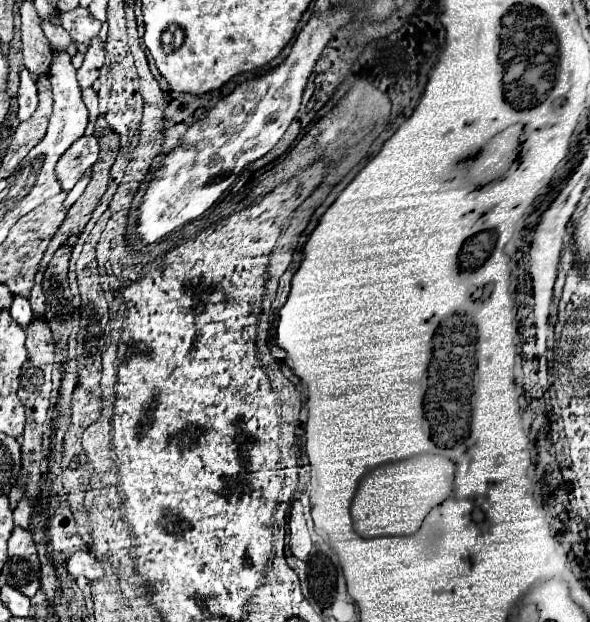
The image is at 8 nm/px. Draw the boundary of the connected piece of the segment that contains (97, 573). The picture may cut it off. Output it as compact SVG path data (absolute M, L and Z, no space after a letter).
M77 551L73 553L69 559L67 559L67 571L73 579L79 579L79 577L85 577L89 583L93 581L99 581L103 579L105 571L101 567L101 563L91 555L91 553L85 553L85 551Z

